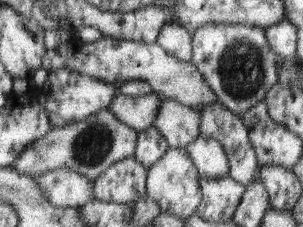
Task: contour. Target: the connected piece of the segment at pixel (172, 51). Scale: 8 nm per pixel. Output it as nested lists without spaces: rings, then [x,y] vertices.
[[[167,21],[157,35],[156,43],[163,47],[170,55],[183,62],[190,62],[192,59],[192,32],[184,25]]]

